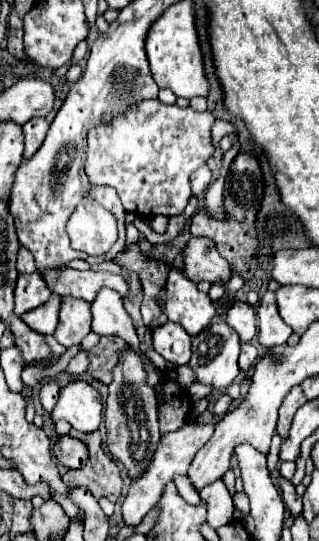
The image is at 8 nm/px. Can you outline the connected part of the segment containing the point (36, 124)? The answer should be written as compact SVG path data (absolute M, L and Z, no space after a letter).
M41 117L41 119L31 119L23 125L23 135L25 135L25 153L23 153L23 159L29 159L37 153L37 149L41 147L43 139L45 139L45 133L47 133L49 125L47 121Z

